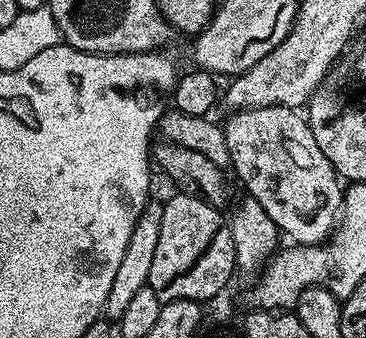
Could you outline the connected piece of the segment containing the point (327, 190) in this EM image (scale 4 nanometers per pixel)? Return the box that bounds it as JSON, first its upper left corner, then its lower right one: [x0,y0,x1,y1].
[223,106,343,245]

